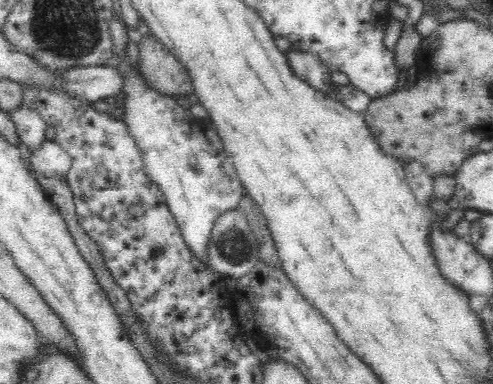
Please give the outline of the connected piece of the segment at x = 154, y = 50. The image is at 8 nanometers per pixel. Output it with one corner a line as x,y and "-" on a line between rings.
152,33
139,43
139,68
149,86
162,95
184,96
195,92
186,67

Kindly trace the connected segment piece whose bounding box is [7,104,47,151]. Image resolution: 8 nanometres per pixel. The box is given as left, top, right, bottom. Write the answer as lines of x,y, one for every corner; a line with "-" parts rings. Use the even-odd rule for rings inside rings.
23,104
7,113
14,122
17,135
21,141
32,151
37,149
45,138
44,130
47,122
44,122
36,111
30,110

